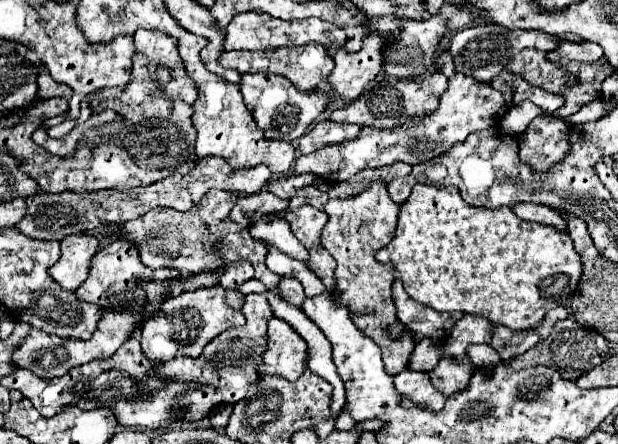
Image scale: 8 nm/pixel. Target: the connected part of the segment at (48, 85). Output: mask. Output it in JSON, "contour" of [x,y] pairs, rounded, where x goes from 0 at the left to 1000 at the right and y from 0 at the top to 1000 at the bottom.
{"contour":[[[66,149],[66,167],[63,167],[63,221],[76,225],[76,221],[86,221],[86,216],[95,216],[95,221],[105,221],[105,225],[115,225],[115,212],[118,203],[105,189],[92,189],[73,158],[73,149]]]}

